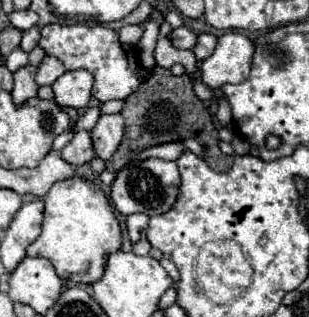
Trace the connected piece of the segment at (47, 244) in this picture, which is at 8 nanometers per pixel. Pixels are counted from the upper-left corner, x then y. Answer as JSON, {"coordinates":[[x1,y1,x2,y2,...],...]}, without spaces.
{"coordinates":[[70,178,54,184,44,196,42,234,28,246,28,256,48,258,62,280,92,284,104,274,108,254,120,250,122,232,102,190,84,178]]}

